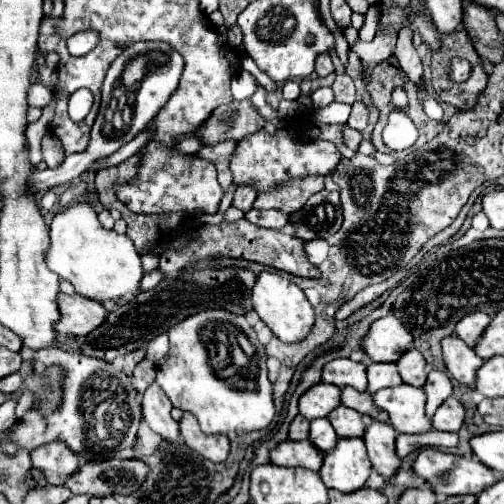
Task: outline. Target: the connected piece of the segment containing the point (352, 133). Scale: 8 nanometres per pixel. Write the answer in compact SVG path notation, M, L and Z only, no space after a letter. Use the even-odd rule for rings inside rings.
M343 124L343 144L347 146L347 148L351 148L351 150L357 150L357 144L361 142L361 132L357 132L357 130L353 130L353 128L349 128L347 124Z

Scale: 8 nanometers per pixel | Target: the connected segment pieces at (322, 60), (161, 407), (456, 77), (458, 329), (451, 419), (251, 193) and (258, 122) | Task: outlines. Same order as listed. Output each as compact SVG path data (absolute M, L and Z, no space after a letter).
M319 54L315 60L315 72L317 76L327 76L333 72L333 62L329 58L329 54Z
M155 382L145 390L143 394L143 418L149 422L151 430L157 432L165 440L177 440L179 436L179 424L171 418L173 404L165 394L161 394L161 386Z
M455 58L451 62L451 80L453 82L465 82L471 74L471 64L467 60L461 60L461 58Z
M485 312L465 314L465 318L461 318L455 326L455 334L473 348L475 340L483 334L483 330L489 326L489 322L491 322L491 318Z
M449 396L435 412L431 418L433 430L443 430L443 432L457 432L465 420L465 410L461 402L453 396Z
M239 186L239 188L235 190L235 196L233 196L231 206L247 212L247 210L253 206L253 200L255 200L255 198L257 198L257 196L255 196L255 190L253 190L253 188L249 188L249 186Z
M233 100L229 104L217 106L213 116L209 116L205 124L195 130L195 138L199 138L203 144L217 144L225 140L241 140L245 134L257 132L261 128L263 118L255 106L249 100Z

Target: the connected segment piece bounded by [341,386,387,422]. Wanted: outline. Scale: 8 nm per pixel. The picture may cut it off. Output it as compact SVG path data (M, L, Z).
M351 386L349 388L343 388L341 390L341 402L345 406L361 412L361 414L367 414L371 418L377 418L381 422L387 422L385 410L381 410L381 408L375 406L375 402L373 402L373 398L371 398L371 394L367 390L365 392L359 392L359 390L353 390Z

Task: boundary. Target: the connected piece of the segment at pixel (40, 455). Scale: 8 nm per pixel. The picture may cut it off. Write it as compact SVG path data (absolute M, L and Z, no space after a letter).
M49 442L49 446L37 446L31 454L33 466L41 468L49 484L63 484L65 478L81 468L79 454L73 454L65 442Z

